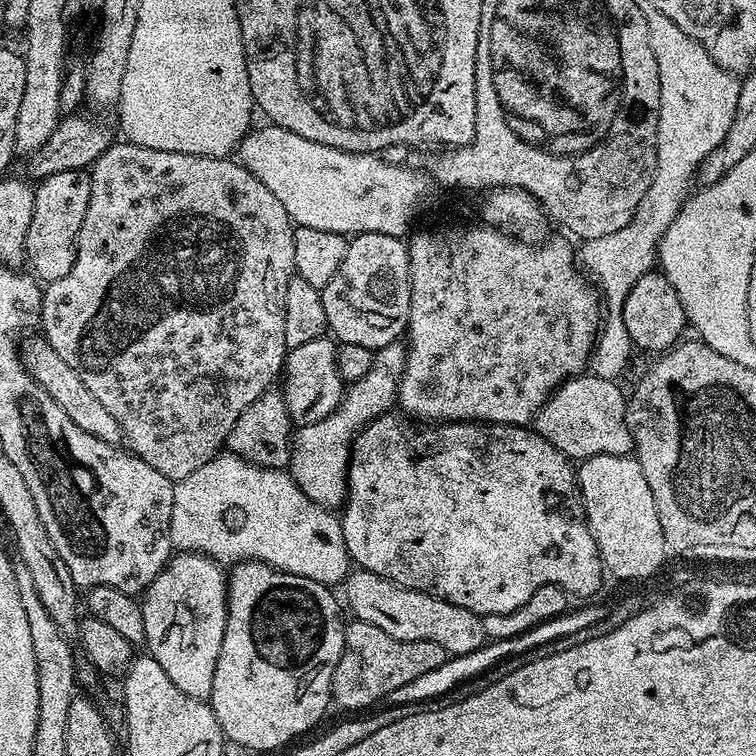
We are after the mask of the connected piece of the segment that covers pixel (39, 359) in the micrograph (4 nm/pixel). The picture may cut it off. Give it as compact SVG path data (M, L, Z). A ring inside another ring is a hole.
M42 334L28 336L25 340L23 337L19 341L18 351L24 368L34 378L34 382L42 385L46 394L50 394L50 398L54 398L54 402L58 402L58 406L62 406L62 410L66 410L66 415L70 417L70 422L74 422L74 426L86 430L86 434L94 434L94 438L102 438L102 442L107 444L119 445L124 440L124 432L118 426L118 422L114 422L114 416L110 414L110 410L106 410L106 406L102 406L102 402L98 402L98 398L94 398L94 394L90 394L90 390L86 386L86 382L82 382L78 370L73 370L58 355L58 350L54 350L54 346L50 346L47 338Z

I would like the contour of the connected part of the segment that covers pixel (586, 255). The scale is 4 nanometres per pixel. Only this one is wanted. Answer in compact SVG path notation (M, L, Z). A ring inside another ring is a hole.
M655 10L645 11L646 26L650 34L650 50L654 50L654 62L658 62L658 78L660 79L660 117L658 118L658 134L656 135L656 169L654 170L654 178L650 182L650 190L646 190L646 194L642 194L642 202L638 202L638 210L634 210L634 218L630 218L630 222L626 226L622 226L622 230L616 231L614 234L606 234L606 238L594 238L593 240L585 240L578 248L578 264L589 281L598 289L602 297L602 327L600 335L596 338L596 349L592 352L590 361L591 375L598 378L606 378L607 380L619 381L620 375L628 368L628 363L632 360L632 352L634 353L634 345L630 334L626 331L626 322L622 318L622 310L626 302L626 294L630 294L630 290L634 287L634 282L638 282L638 278L642 278L642 274L653 271L658 264L658 249L660 240L666 234L666 230L670 226L670 222L674 222L674 218L680 213L680 208L690 195L688 187L694 184L696 180L696 171L698 166L708 154L710 150L714 150L714 146L718 146L718 142L722 142L722 138L726 138L726 130L730 130L730 122L734 122L734 110L738 106L738 90L740 89L740 80L735 75L726 70L722 70L722 66L718 66L718 62L714 62L714 58L710 58L710 54L700 43L694 38L690 38L690 34L686 34L682 30L678 30L678 26L674 26L674 22L670 22L670 18L666 18L666 14Z

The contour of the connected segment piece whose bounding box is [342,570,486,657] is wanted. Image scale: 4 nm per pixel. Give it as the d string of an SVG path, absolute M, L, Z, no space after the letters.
M363 570L349 571L342 585L343 603L352 607L352 616L362 622L370 622L370 626L378 626L378 630L386 630L399 640L429 640L438 642L449 657L470 654L486 643L483 619L465 607L431 596L418 590L410 590L401 584L390 582L373 572Z

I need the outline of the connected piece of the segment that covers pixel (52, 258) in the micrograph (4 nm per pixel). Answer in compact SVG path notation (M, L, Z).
M79 168L50 174L50 178L35 185L34 218L30 218L24 254L27 267L37 281L51 282L70 274L70 266L74 266L76 257L78 230L82 230L82 218L86 218L86 210L90 206L91 181L91 175Z

